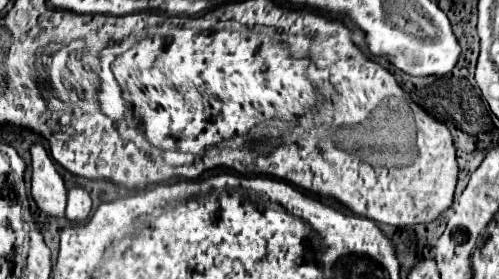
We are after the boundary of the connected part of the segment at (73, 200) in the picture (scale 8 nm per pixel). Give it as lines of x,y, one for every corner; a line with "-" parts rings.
74,187
68,191
68,207
66,217
74,223
84,223
92,211
92,199
82,187

